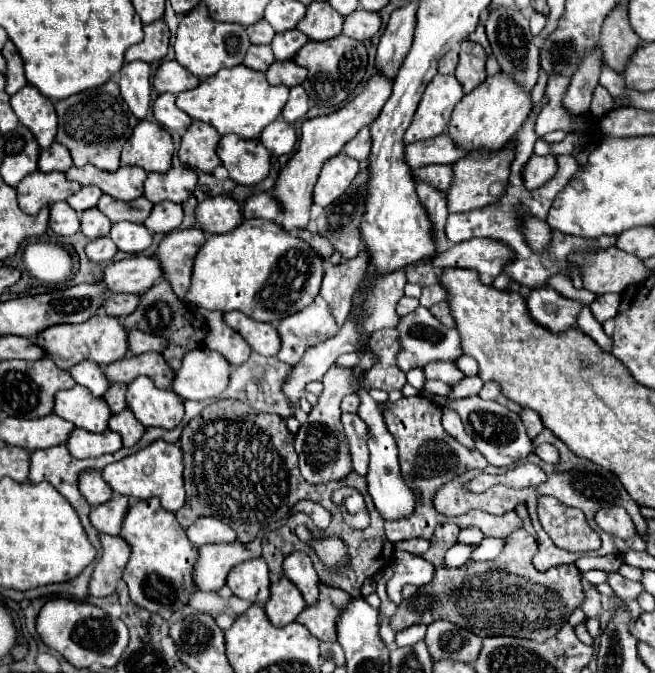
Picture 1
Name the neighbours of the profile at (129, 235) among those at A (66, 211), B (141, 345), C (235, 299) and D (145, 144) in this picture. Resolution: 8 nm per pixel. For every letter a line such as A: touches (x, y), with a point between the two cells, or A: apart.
A: apart
B: apart
C: apart
D: apart

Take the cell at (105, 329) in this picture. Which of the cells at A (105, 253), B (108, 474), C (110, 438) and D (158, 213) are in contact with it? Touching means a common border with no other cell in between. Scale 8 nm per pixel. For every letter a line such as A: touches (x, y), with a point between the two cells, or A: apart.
A: apart
B: apart
C: apart
D: apart

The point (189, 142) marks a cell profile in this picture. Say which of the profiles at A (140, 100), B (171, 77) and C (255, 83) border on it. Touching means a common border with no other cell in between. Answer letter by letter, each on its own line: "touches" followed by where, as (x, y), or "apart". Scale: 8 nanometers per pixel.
A: apart
B: apart
C: touches (208, 124)

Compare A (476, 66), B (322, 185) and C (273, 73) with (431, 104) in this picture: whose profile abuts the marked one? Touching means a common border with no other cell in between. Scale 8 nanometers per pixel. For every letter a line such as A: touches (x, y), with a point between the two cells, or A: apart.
A: touches (459, 83)
B: apart
C: apart

